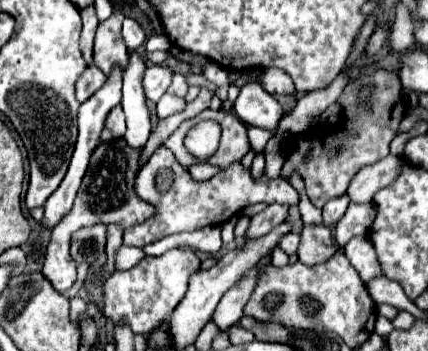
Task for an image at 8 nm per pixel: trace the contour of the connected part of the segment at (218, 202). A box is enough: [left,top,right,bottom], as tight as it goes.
[123,147,301,247]

